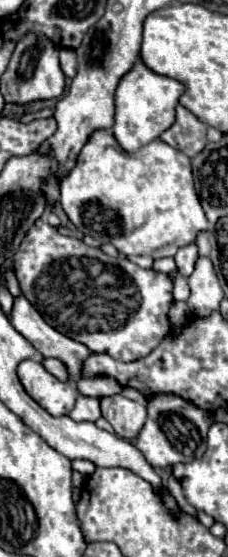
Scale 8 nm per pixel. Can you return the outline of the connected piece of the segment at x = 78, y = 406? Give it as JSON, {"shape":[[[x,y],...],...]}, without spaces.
{"shape":[[[79,395],[73,411],[69,413],[73,421],[97,421],[99,419],[99,399]]]}

